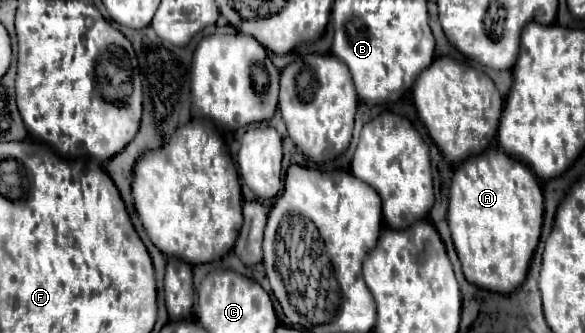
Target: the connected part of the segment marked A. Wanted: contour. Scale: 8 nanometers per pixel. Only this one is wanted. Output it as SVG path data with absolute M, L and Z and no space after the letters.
M488 148L482 154L474 154L474 158L466 158L466 162L454 170L448 202L448 224L466 280L478 288L500 294L516 290L526 278L530 258L540 240L542 212L542 190L530 166L522 166L516 158L506 158L498 148Z

